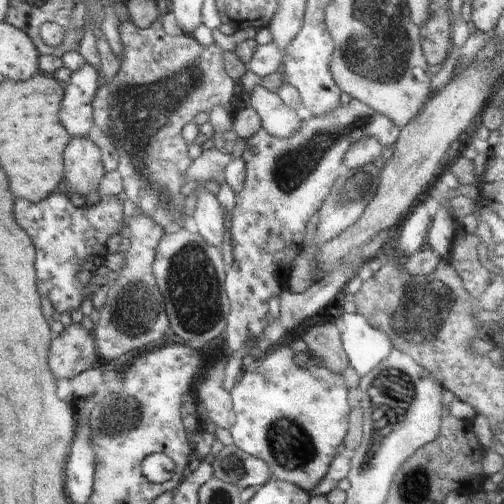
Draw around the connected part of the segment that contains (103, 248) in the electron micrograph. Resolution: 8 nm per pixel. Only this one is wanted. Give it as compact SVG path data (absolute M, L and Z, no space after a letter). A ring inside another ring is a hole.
M55 192L54 195L48 196L48 200L42 202L32 202L32 200L20 200L16 204L16 214L20 224L28 228L28 234L32 240L36 240L38 248L38 268L40 268L40 288L44 288L44 298L48 298L52 305L60 314L69 314L82 308L86 298L92 298L92 280L96 278L98 270L104 269L107 265L108 240L115 234L118 235L124 228L124 204L120 198L102 198L95 206L89 208L78 208L72 202L73 196L70 193Z

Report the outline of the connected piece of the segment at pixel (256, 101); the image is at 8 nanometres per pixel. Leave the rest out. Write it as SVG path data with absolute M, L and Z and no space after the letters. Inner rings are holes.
M258 85L247 96L247 100L260 116L262 128L272 136L288 139L294 136L294 132L300 132L304 120L298 115L298 109L287 106L277 93Z

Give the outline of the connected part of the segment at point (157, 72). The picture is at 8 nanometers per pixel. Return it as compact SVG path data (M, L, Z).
M159 20L150 28L140 29L134 22L120 25L124 58L120 72L112 80L103 81L99 95L95 99L95 118L99 129L111 134L120 154L120 168L125 181L127 199L139 204L150 218L154 218L165 232L180 230L180 224L186 218L186 200L184 185L186 172L194 160L190 156L190 145L184 138L184 128L196 120L198 114L211 114L218 106L231 107L236 102L242 88L236 86L236 80L227 72L224 50L218 45L202 45L193 35L183 33L172 37Z

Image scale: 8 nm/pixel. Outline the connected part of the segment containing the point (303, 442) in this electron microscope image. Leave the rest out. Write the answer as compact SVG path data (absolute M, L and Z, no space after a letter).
M288 345L277 346L257 356L255 370L243 371L231 390L235 400L235 424L230 429L233 444L246 454L263 460L271 476L279 481L298 485L310 493L325 478L338 454L338 446L348 432L350 404L346 398L346 386L341 374L330 372L322 364L313 361L310 365L297 366L293 349Z

